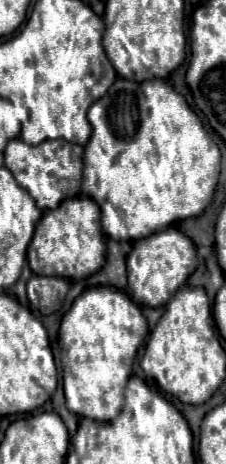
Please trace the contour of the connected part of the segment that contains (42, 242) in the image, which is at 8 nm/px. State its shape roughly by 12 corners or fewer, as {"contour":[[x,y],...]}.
{"contour":[[90,197],[46,211],[28,247],[32,273],[82,281],[106,261]]}

